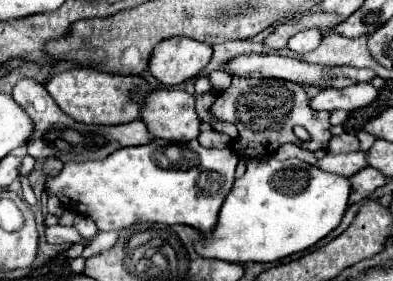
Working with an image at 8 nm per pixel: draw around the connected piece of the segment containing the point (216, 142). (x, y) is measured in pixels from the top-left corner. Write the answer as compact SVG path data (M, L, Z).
M215 130L201 132L197 140L201 146L207 146L207 148L229 148L229 144L231 144L231 138L227 134L221 134Z

